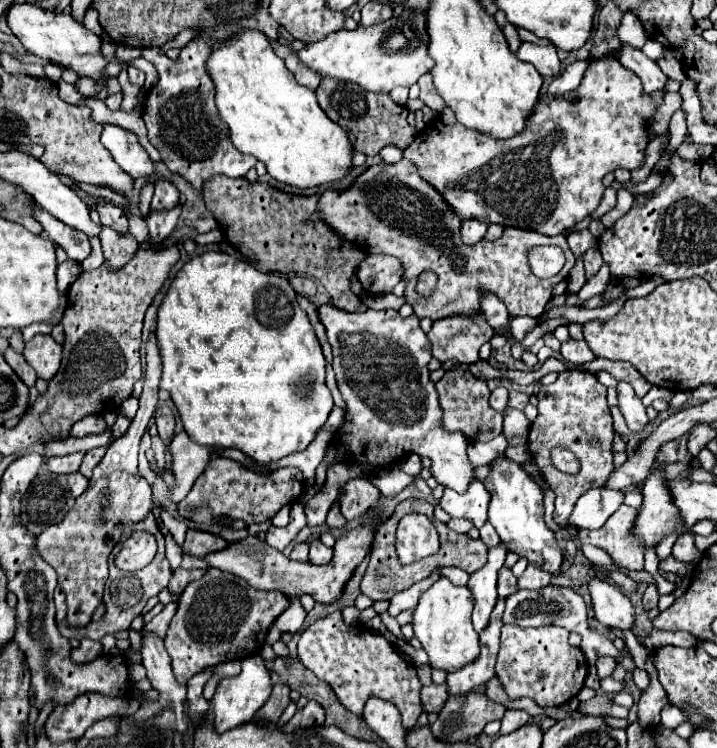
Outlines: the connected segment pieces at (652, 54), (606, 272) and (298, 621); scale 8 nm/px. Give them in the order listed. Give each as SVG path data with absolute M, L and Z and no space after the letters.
M650 39L650 41L646 41L646 45L642 47L642 51L644 51L644 53L646 53L648 57L650 57L650 59L654 59L654 61L656 61L656 59L658 59L660 55L664 55L664 51L666 51L666 47Z
M604 263L604 267L598 271L598 275L592 277L590 281L586 281L586 285L580 289L580 293L578 293L578 303L576 303L576 305L580 307L588 297L600 295L600 293L606 289L608 283L610 283L610 265Z
M290 597L290 607L276 619L276 623L272 625L272 629L268 631L266 643L268 645L276 643L284 631L296 633L302 627L304 619L306 619L306 611L304 611L304 607L300 603L300 597Z

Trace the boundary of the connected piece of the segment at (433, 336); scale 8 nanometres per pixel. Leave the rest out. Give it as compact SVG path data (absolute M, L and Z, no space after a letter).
M480 315L472 319L448 317L434 321L428 339L432 343L432 355L438 361L456 359L461 365L476 363L482 343L490 341L490 325Z

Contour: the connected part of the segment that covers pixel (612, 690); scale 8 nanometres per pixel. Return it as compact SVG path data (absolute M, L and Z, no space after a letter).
M606 677L606 679L602 679L600 683L602 683L602 691L604 691L606 695L616 695L616 693L624 691L624 687L626 687L622 681L616 681L616 679L612 679L612 677Z

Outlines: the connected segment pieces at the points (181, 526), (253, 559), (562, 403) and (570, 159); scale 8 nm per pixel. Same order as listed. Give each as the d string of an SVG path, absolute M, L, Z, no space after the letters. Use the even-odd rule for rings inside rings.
M162 509L162 521L164 521L164 527L172 533L174 541L176 541L178 545L182 545L182 543L184 543L184 537L186 537L186 531L188 531L186 523L182 523L182 521L176 519L176 517L172 517L166 509Z
M360 527L350 531L348 535L344 535L342 539L336 541L334 545L334 557L328 565L316 567L310 563L300 563L300 561L292 561L288 557L284 557L280 551L272 549L266 541L260 541L254 535L248 535L246 539L240 539L232 545L228 545L222 551L216 553L208 553L208 557L202 557L202 561L206 561L210 567L218 567L222 571L228 571L232 575L238 575L242 579L246 579L252 587L256 589L266 589L266 591L282 591L284 595L304 595L310 593L316 601L320 603L332 603L340 597L344 583L350 579L352 571L358 567L358 563L364 559L368 545L372 543L372 529Z
M570 369L558 375L558 381L544 385L538 393L538 417L534 419L528 435L528 449L536 465L542 469L544 477L550 483L550 489L556 495L554 521L566 525L574 503L592 487L604 485L608 475L614 469L612 463L612 417L606 403L606 387L590 373L580 369ZM560 445L562 449L572 451L580 461L580 473L560 473L552 465L550 451Z
M600 57L590 61L578 89L560 97L540 97L528 115L526 127L522 133L516 133L516 137L500 141L486 133L464 129L464 125L456 121L452 109L444 107L440 117L420 131L410 147L404 149L404 157L418 167L420 175L444 195L462 219L472 217L486 223L502 223L504 227L532 229L542 235L560 235L600 205L604 191L602 177L606 173L620 167L632 171L644 165L646 147L652 141L648 123L656 115L664 95L666 91L644 93L640 79L624 69L616 57Z

